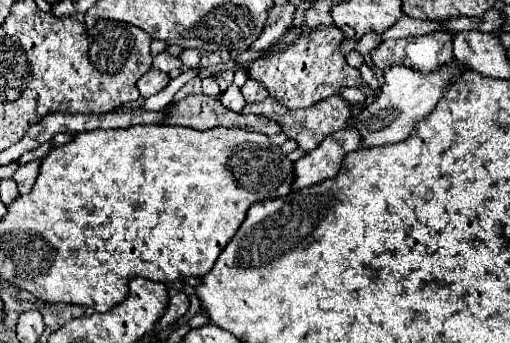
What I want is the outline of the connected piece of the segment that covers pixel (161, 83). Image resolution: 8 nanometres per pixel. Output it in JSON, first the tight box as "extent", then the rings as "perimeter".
{"extent":[138,70,168,96],"perimeter":[[[148,70],[140,80],[138,80],[138,90],[140,90],[140,96],[152,96],[152,94],[158,94],[166,84],[168,84],[168,74],[160,72],[160,70]]]}

